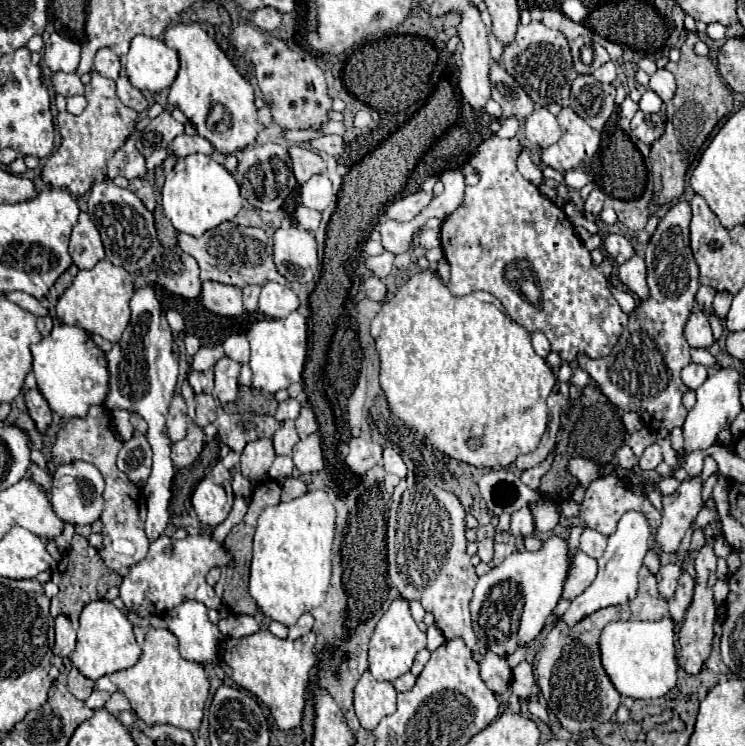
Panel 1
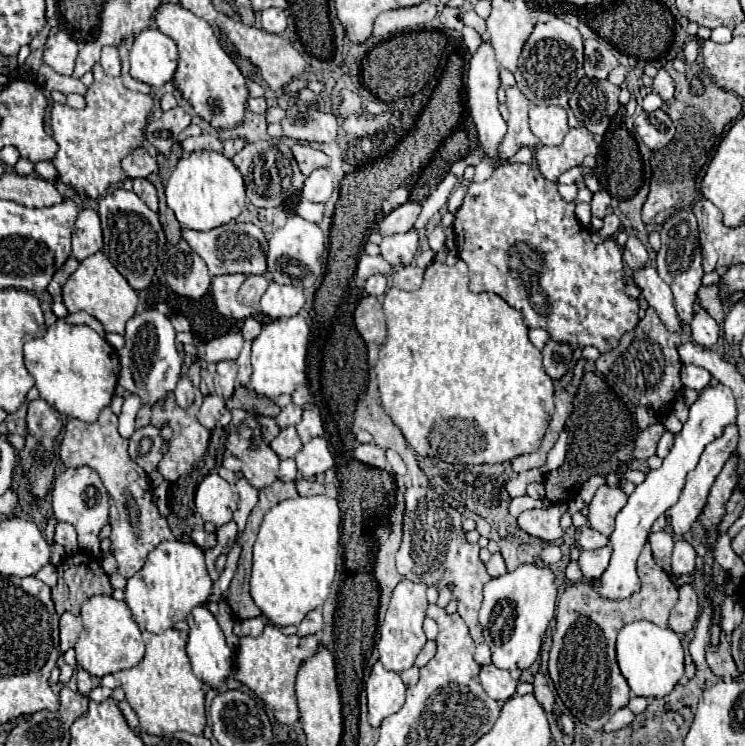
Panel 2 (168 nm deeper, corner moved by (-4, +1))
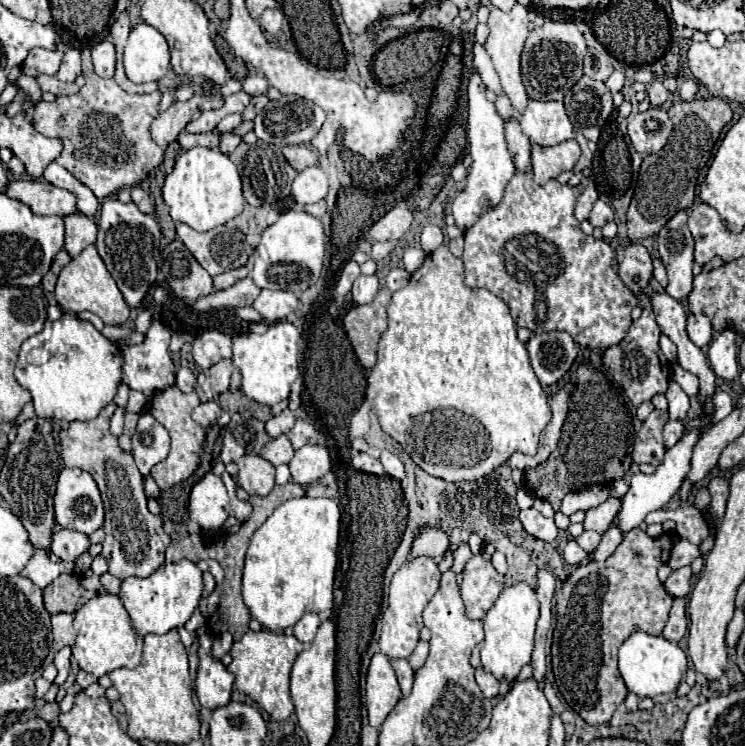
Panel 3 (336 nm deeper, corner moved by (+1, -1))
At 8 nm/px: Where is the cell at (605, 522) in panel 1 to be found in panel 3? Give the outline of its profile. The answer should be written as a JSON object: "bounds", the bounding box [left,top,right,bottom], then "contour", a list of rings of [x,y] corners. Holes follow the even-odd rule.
{"bounds":[583,498,621,534],"contour":[[[609,498],[607,502],[603,502],[603,504],[599,504],[599,506],[591,508],[591,510],[587,510],[585,522],[583,522],[585,530],[595,530],[595,532],[603,534],[603,532],[611,526],[613,518],[617,516],[619,506],[621,506],[621,500]]]}

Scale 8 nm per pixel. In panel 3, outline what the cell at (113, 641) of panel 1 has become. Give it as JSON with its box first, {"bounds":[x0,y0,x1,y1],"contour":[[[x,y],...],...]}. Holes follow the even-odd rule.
{"bounds":[73,594,143,678],"contour":[[[99,594],[91,598],[75,612],[75,624],[79,634],[73,646],[73,658],[77,660],[81,670],[99,678],[117,668],[135,668],[141,662],[143,638],[131,626],[131,618],[119,596]]]}

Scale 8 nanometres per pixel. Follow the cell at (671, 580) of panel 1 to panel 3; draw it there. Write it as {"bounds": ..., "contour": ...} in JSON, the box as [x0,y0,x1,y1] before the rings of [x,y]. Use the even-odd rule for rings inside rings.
{"bounds":[667,538,701,570],"contour":[[[679,538],[679,540],[675,542],[675,548],[673,548],[673,552],[671,552],[671,558],[669,558],[669,564],[667,564],[667,566],[669,566],[671,570],[677,570],[677,568],[681,568],[681,566],[691,564],[699,554],[701,554],[699,546],[691,544],[691,542],[685,540],[685,538]]]}

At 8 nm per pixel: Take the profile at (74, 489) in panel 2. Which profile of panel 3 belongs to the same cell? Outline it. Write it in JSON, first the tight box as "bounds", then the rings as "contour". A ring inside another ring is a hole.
{"bounds":[55,468,103,534],"contour":[[[63,468],[55,492],[55,520],[63,528],[93,534],[103,526],[103,500],[93,476],[81,468]]]}

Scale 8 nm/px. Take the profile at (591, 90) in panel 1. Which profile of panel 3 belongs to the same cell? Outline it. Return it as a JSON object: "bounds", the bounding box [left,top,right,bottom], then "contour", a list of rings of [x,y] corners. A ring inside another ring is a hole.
{"bounds":[565,76,613,142],"contour":[[[583,76],[567,94],[565,94],[567,116],[577,132],[587,140],[597,142],[603,124],[613,112],[611,92],[603,82]]]}

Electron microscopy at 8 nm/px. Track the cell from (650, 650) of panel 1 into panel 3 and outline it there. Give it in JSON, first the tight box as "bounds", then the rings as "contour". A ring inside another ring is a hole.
{"bounds":[619,632,687,698],"contour":[[[647,632],[631,634],[619,648],[619,672],[629,688],[639,698],[653,698],[657,694],[671,694],[687,671],[686,653],[663,636],[651,636]]]}

